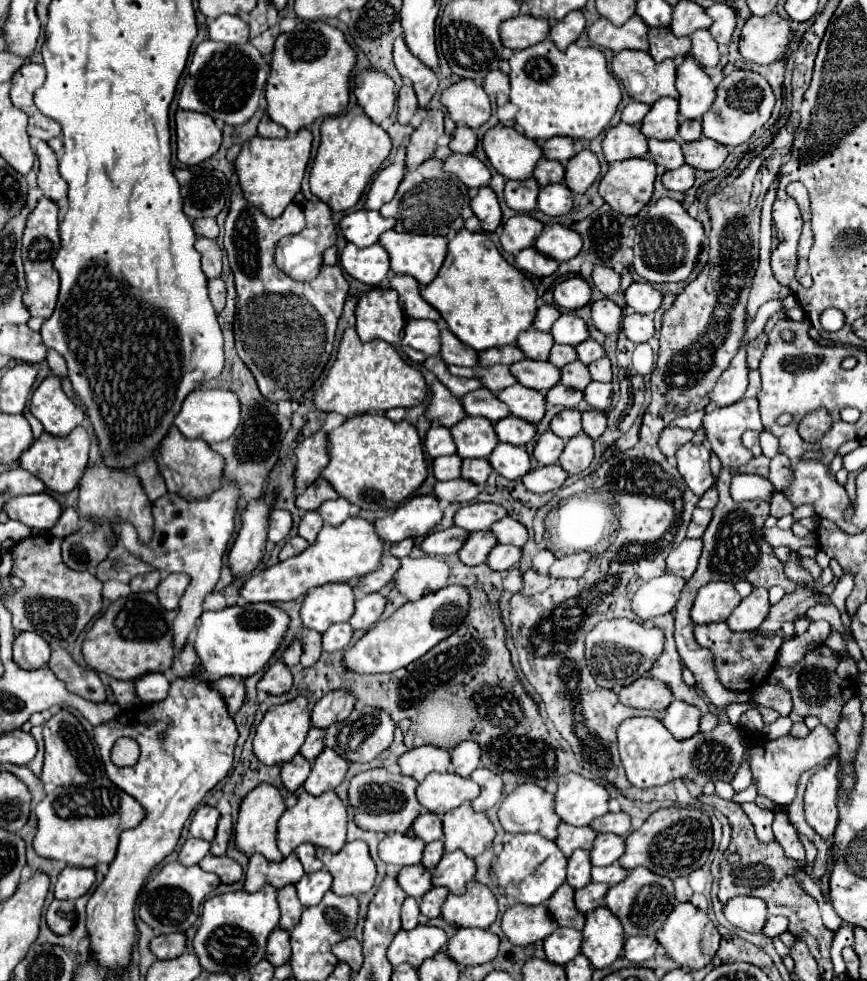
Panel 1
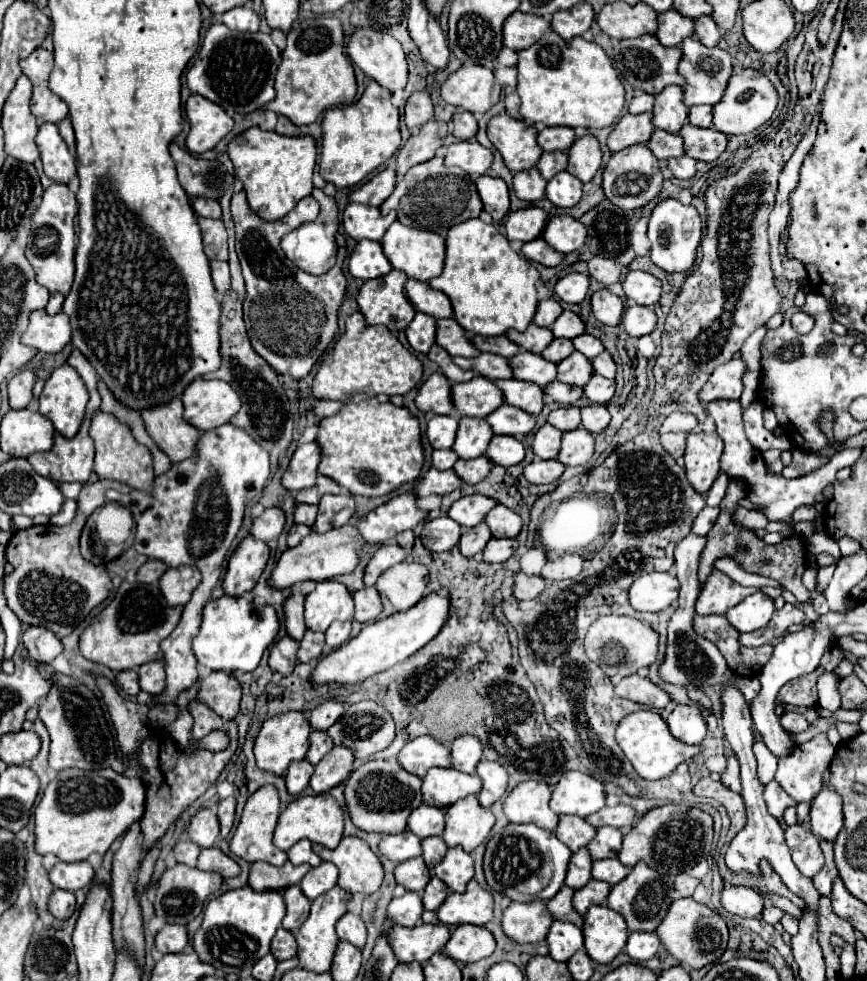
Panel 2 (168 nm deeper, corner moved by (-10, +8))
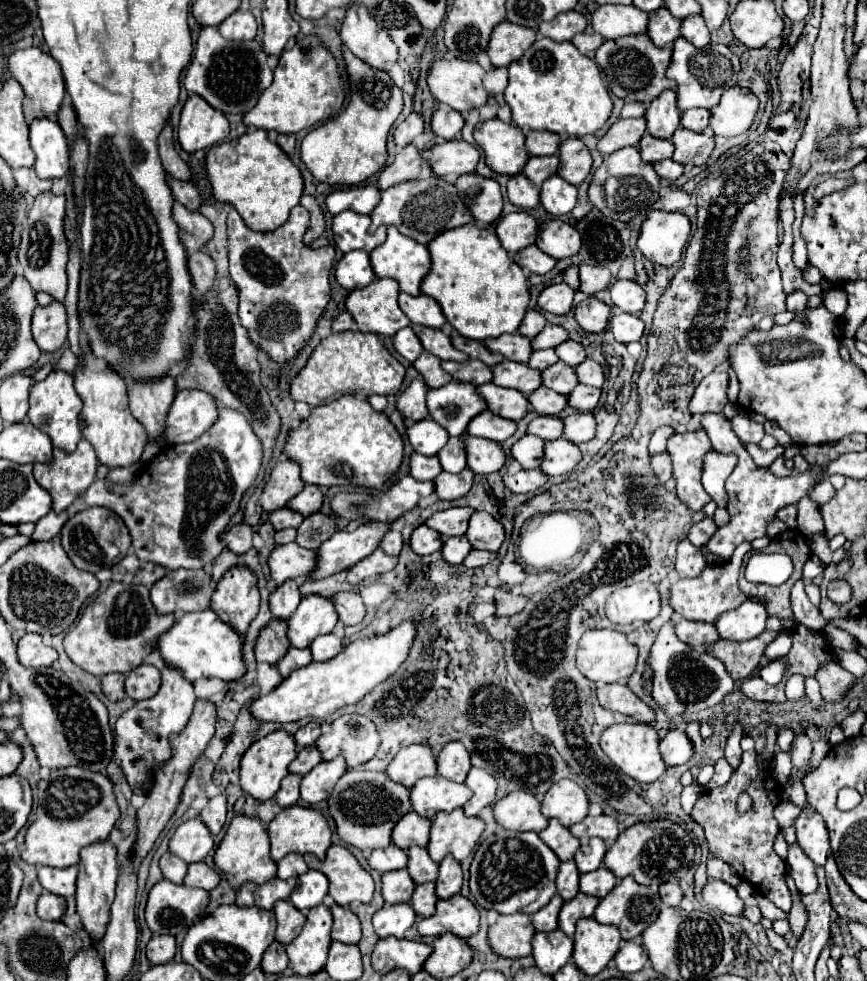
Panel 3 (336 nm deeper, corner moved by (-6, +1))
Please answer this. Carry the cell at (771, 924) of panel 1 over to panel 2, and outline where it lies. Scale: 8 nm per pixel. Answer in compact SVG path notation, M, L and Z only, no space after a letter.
M766 905L766 909L762 911L762 919L764 919L766 923L770 923L770 925L780 923L782 917L784 917L784 911L778 909L778 907L774 907L774 905Z

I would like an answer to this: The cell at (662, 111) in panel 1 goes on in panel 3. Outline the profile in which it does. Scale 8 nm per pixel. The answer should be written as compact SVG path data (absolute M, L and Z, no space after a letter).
M666 90L656 96L646 110L646 132L656 138L672 138L680 126L680 110L676 106L676 92Z

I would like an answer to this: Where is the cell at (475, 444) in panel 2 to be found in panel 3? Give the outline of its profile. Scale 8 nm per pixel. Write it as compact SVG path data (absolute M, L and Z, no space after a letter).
M450 438L446 446L436 454L436 458L440 460L440 466L444 472L456 474L466 468L466 454L462 452L460 438Z

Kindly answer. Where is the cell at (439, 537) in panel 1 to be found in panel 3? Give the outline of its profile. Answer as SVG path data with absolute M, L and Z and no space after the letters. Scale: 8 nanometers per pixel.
M422 524L412 532L410 548L420 556L428 556L428 554L434 554L442 548L442 538L432 528L426 528Z

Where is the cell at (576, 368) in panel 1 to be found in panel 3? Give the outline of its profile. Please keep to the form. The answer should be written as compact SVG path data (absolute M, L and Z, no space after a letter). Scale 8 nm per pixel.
M556 362L550 368L542 370L542 384L546 388L558 392L558 394L568 396L574 390L574 386L578 384L578 378L574 376L574 368L572 366Z

